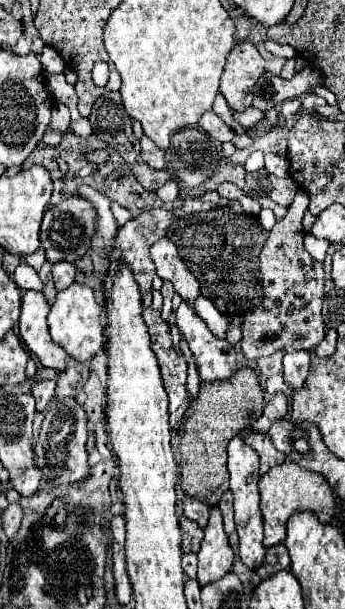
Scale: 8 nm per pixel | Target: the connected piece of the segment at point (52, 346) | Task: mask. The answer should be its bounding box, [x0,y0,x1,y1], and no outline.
[18,291,68,373]

